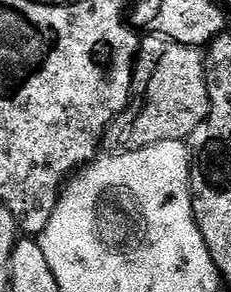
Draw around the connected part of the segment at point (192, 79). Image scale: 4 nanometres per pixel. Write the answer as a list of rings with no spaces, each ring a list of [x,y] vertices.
[[[145,34],[136,54],[131,104],[108,128],[107,142],[116,143],[115,150],[123,153],[146,149],[158,141],[186,141],[208,116],[209,105],[205,52],[182,45],[174,37]]]

